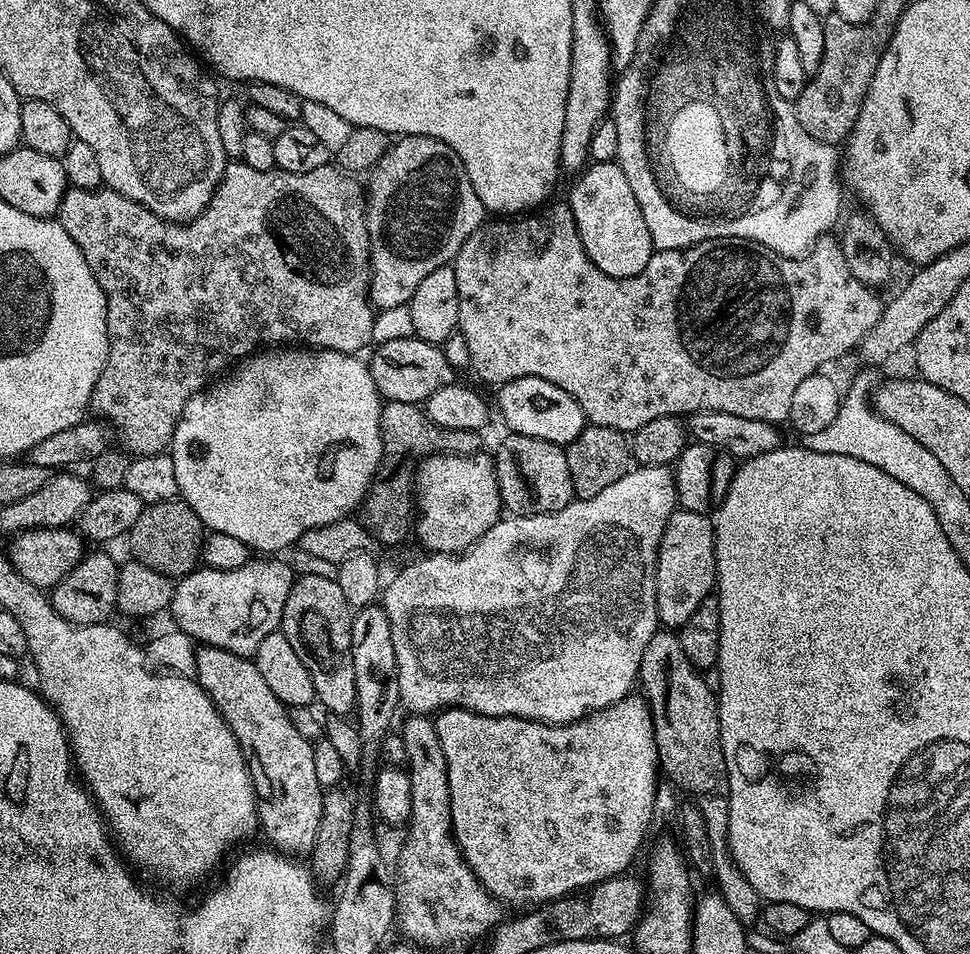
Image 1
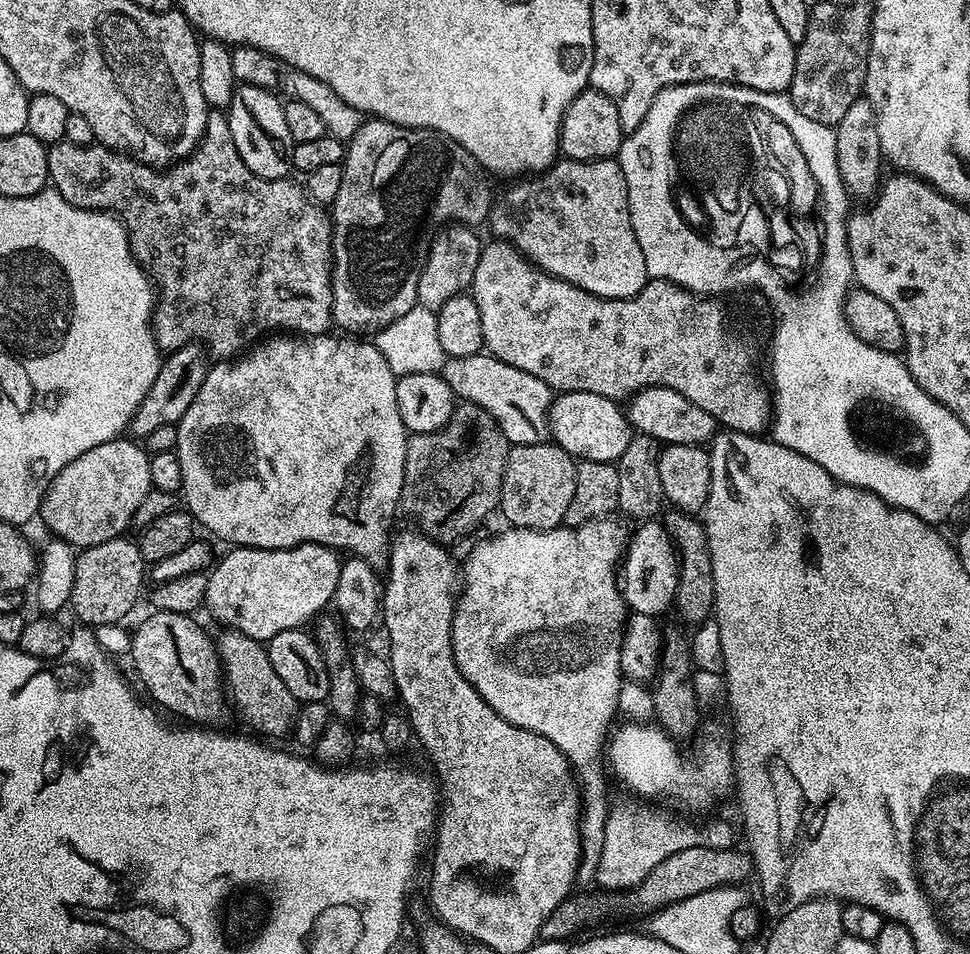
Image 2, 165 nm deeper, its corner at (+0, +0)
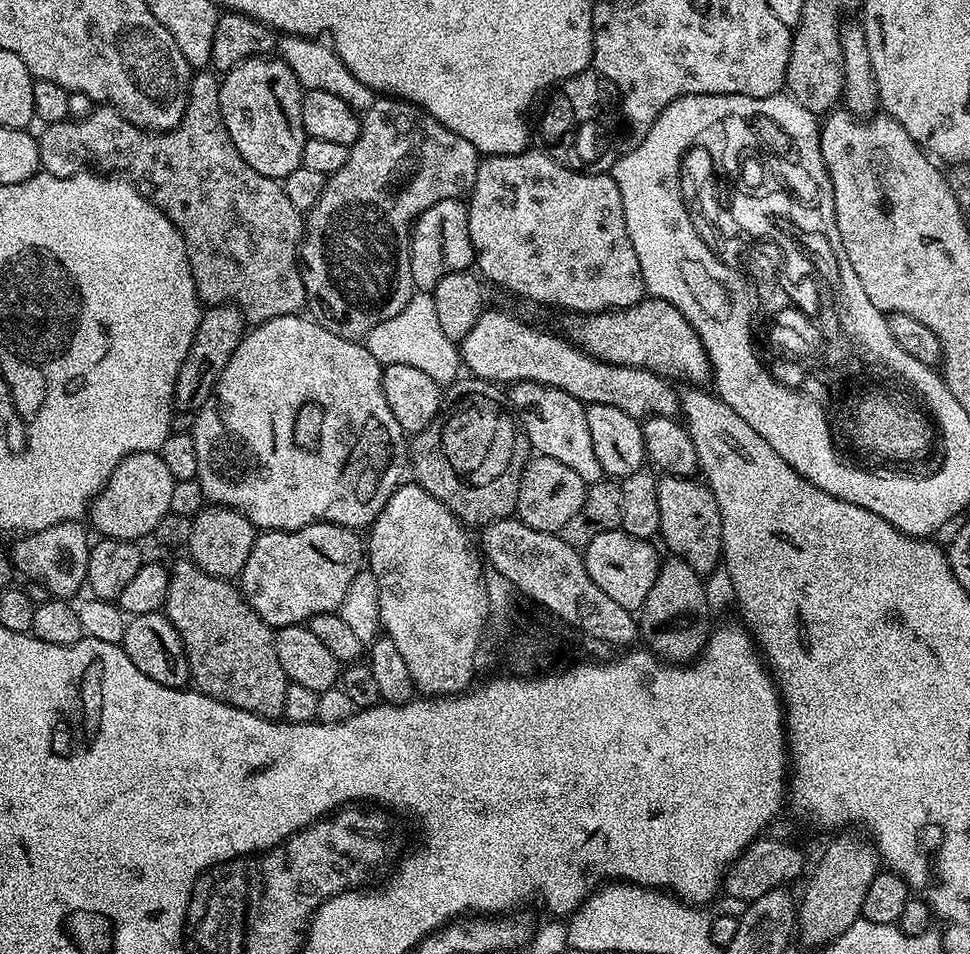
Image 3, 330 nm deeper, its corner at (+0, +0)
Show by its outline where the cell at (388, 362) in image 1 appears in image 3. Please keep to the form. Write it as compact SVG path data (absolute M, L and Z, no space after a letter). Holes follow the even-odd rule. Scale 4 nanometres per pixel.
M522 382L511 385L507 389L508 400L519 431L532 443L532 452L549 456L564 465L570 466L585 484L591 486L605 479L605 472L594 454L594 442L590 438L588 410L566 390L558 390L554 386Z

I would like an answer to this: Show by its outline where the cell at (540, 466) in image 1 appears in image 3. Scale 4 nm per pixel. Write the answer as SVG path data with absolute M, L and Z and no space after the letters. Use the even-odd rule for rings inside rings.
M539 454L531 458L533 460L523 465L520 474L515 515L534 530L558 534L566 526L566 522L570 522L570 518L574 518L582 510L589 485L563 462Z

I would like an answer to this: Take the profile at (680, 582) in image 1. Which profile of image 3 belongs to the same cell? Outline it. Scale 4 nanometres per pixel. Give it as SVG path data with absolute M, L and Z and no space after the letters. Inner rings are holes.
M620 528L606 534L598 534L594 542L582 549L586 574L594 578L598 590L603 590L618 606L629 610L640 610L646 602L646 596L658 578L662 556L656 553L655 543L639 540L626 534Z

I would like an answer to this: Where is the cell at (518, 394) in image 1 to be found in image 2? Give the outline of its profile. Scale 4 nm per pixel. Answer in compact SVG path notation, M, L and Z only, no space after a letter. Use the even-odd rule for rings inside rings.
M562 392L548 405L548 431L559 448L565 448L573 458L611 463L619 460L622 450L631 442L634 429L628 423L625 409L617 401L602 398L602 394Z

